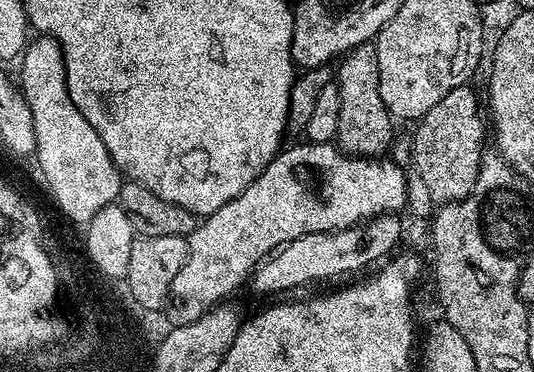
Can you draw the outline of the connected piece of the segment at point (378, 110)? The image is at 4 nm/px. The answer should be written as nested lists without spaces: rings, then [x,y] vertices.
[[[375,42],[360,43],[345,51],[339,63],[335,68],[335,84],[340,91],[335,142],[346,155],[383,156],[387,152],[384,150],[392,143],[394,120],[386,109],[386,101],[382,101],[378,81],[378,49]]]

